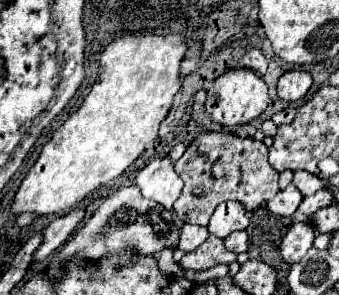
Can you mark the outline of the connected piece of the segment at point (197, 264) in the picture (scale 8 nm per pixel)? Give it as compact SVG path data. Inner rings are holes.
M209 235L203 245L199 245L191 253L185 253L185 257L181 259L181 267L191 269L191 271L205 271L205 269L211 269L211 267L215 267L219 263L229 265L235 259L237 259L237 255L227 251L221 239Z

